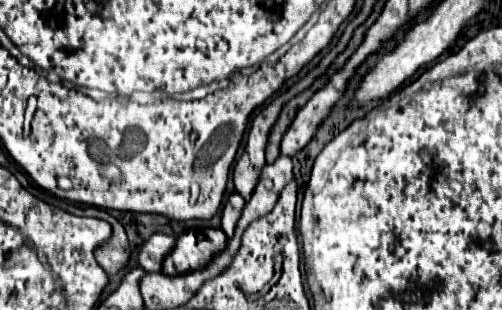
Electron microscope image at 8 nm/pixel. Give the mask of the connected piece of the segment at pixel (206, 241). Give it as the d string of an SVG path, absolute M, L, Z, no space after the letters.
M202 229L202 231L186 231L176 239L176 247L164 259L164 275L184 275L184 271L196 271L196 267L204 267L216 251L224 249L228 243L226 235L220 229Z

